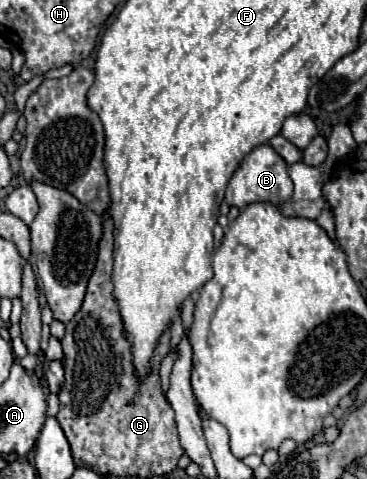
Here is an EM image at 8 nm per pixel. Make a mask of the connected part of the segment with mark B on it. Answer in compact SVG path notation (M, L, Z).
M263 144L263 146L253 148L241 160L239 168L235 170L233 178L227 184L225 202L229 206L237 206L239 210L243 210L247 204L253 204L253 202L271 202L271 204L279 206L281 202L289 200L291 194L293 194L293 182L289 180L285 160L281 160L281 156L277 156L277 152L273 152L273 148L269 148L269 144Z

